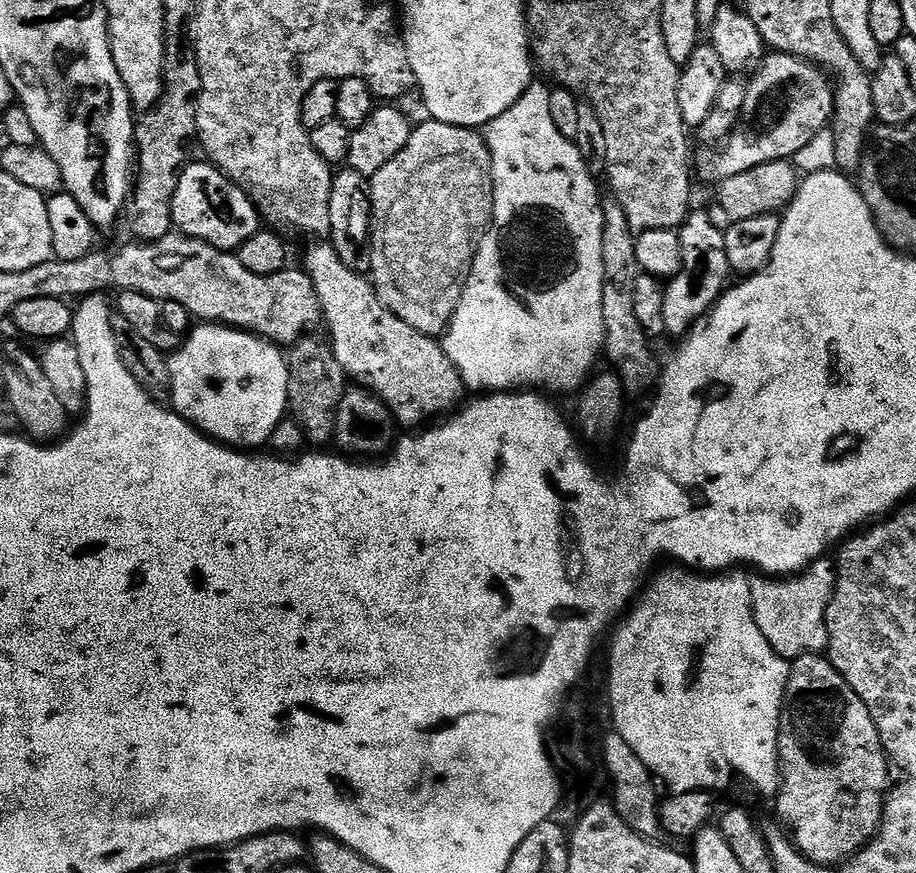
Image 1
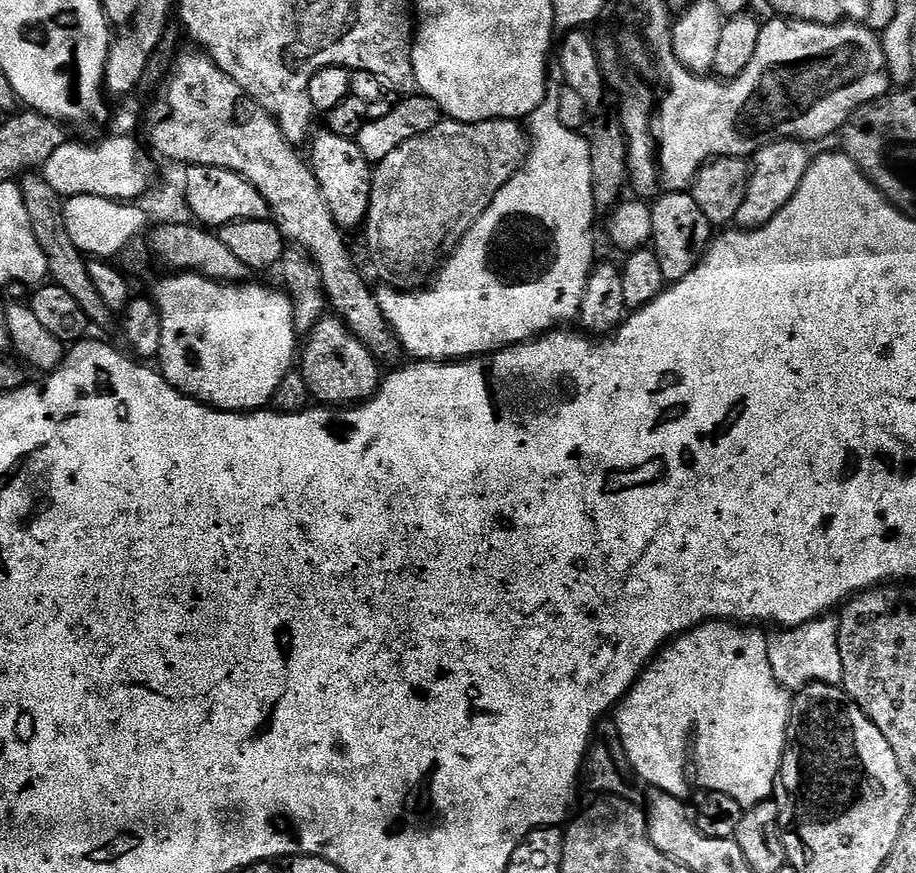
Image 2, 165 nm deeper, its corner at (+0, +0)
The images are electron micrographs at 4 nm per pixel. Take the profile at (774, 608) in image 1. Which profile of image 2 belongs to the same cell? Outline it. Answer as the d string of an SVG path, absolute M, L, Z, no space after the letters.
M835 615L819 616L817 620L806 622L797 628L776 630L768 636L768 653L770 654L770 670L774 670L774 678L789 693L795 694L800 689L811 684L839 684L843 685L844 671L842 670L842 650L838 648L838 630L840 621Z

